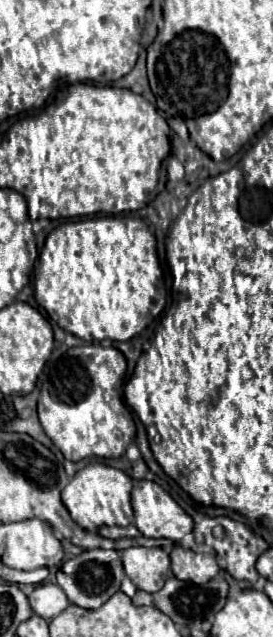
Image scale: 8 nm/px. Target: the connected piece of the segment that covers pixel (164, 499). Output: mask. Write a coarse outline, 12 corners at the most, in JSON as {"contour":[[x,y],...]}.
{"contour":[[156,482],[132,490],[134,524],[146,538],[180,542],[192,518]]}

